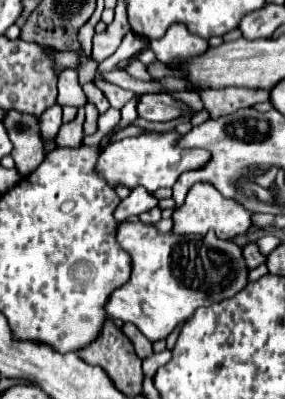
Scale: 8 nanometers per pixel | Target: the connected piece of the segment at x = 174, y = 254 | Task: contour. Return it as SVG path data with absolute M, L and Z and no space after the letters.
M119 223L119 245L133 259L133 273L125 287L111 293L105 311L111 319L133 323L151 339L151 343L167 339L173 329L189 321L197 307L215 305L243 291L249 283L249 269L243 261L241 247L233 241L223 241L215 233L179 235L159 233L153 225Z

